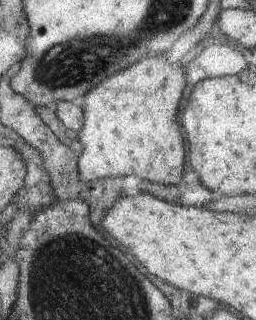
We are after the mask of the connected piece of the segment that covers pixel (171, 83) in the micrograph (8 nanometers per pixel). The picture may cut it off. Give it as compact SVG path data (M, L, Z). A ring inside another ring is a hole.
M149 55L143 61L127 67L123 73L105 79L85 97L85 101L81 101L86 121L79 135L84 150L78 167L83 181L115 179L135 174L153 183L165 183L167 186L181 184L187 153L179 127L179 107L187 87L186 67L182 67L186 64L187 60L171 63L165 59L165 55Z

